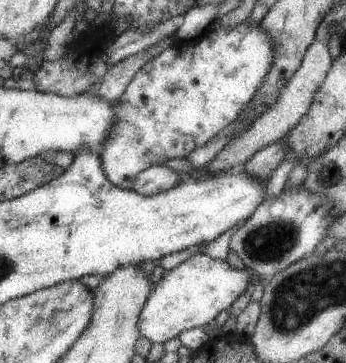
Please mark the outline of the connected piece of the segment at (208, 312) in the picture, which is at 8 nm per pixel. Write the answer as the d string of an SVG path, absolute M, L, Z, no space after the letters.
M196 254L164 273L154 286L143 308L139 324L141 335L153 344L165 344L183 331L209 325L225 309L247 293L257 280L252 271L233 267L225 259Z

